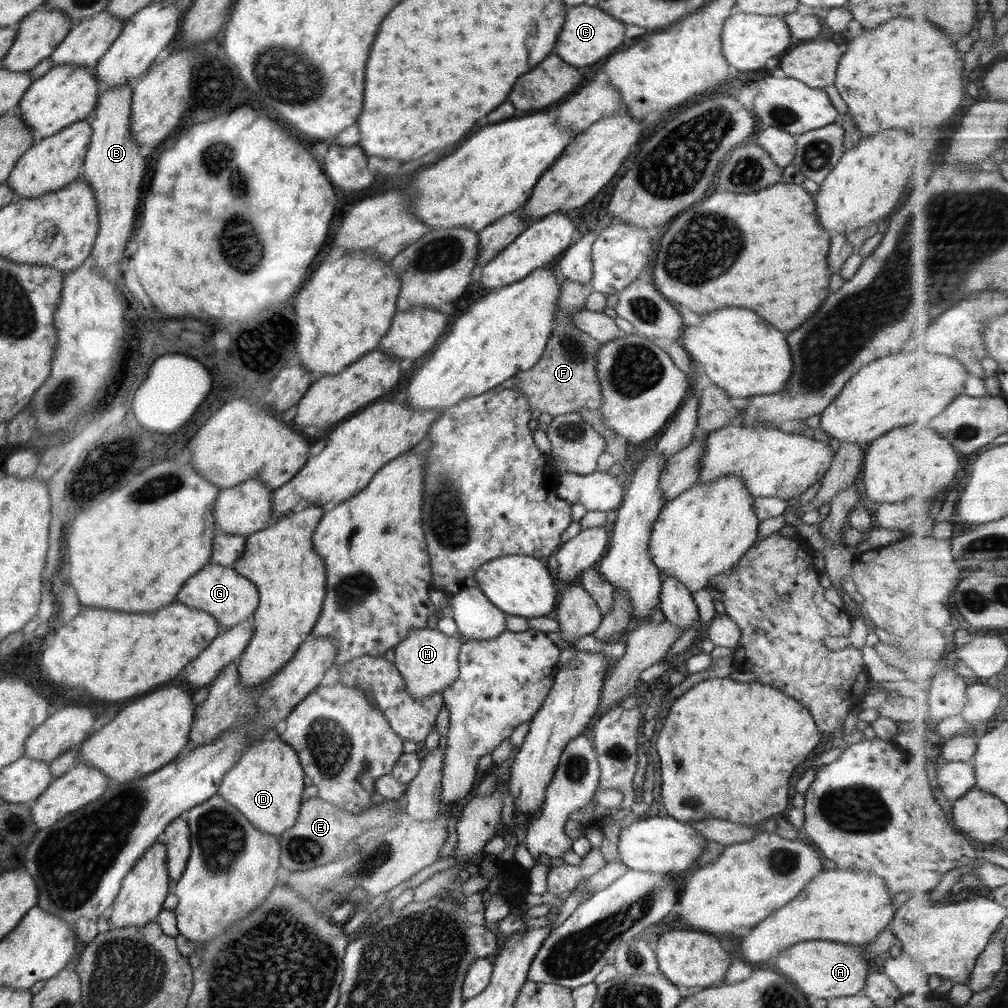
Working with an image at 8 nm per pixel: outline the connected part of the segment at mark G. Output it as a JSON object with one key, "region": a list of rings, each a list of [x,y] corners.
{"region":[[[210,561],[202,570],[188,578],[181,586],[175,600],[190,608],[211,614],[218,621],[220,630],[224,630],[252,618],[253,612],[259,605],[259,592],[251,580],[238,574],[232,567],[220,566]]]}

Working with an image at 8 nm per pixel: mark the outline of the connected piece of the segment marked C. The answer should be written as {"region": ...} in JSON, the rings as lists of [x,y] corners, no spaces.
{"region":[[[576,6],[570,8],[566,14],[566,22],[564,28],[558,36],[558,40],[554,46],[554,52],[564,58],[568,64],[572,66],[588,66],[598,62],[604,56],[613,54],[614,50],[622,44],[624,40],[624,24],[618,22],[616,18],[608,16],[606,12],[592,8],[592,6]]]}

